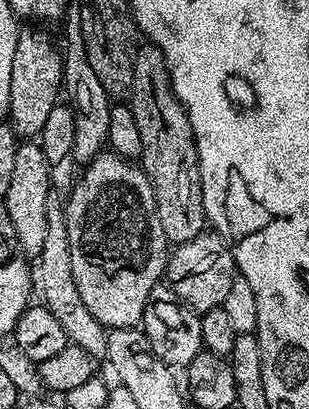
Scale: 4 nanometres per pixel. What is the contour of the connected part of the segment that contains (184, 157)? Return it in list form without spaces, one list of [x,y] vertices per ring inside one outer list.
[[[151,44],[137,45],[132,60],[132,93],[130,107],[141,133],[142,150],[138,159],[145,176],[154,192],[158,224],[162,224],[162,232],[168,237],[169,243],[179,244],[194,240],[194,236],[205,233],[206,219],[202,204],[202,184],[200,183],[200,161],[196,151],[196,141],[190,128],[188,114],[172,91],[172,81],[168,75],[168,65],[164,53]]]

